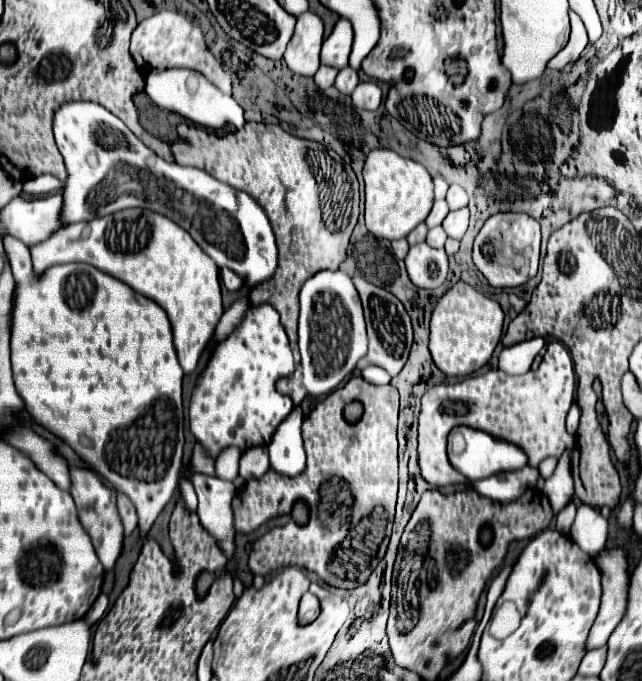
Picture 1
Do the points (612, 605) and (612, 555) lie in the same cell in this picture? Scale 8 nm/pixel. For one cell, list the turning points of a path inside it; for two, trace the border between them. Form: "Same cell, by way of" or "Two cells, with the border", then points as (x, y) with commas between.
Same cell, by way of (614, 580)

